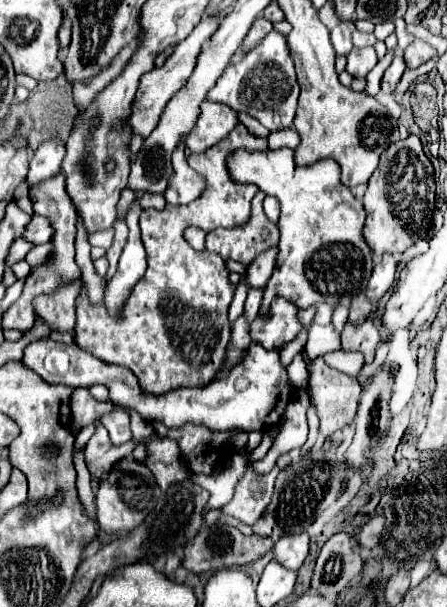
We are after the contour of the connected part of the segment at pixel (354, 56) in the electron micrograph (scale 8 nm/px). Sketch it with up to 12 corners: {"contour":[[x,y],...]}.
{"contour":[[374,47],[352,49],[346,71],[366,77],[378,57]]}

